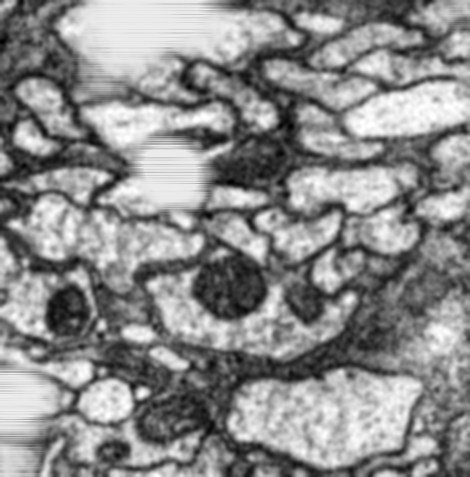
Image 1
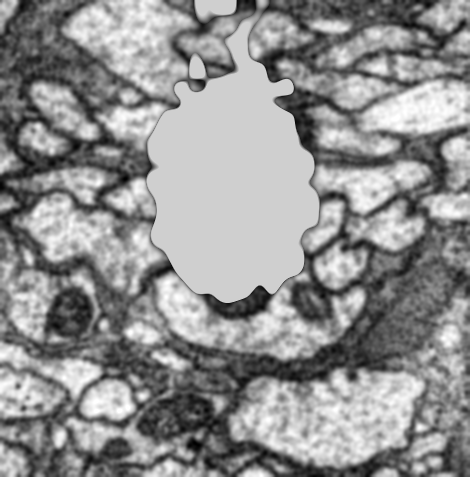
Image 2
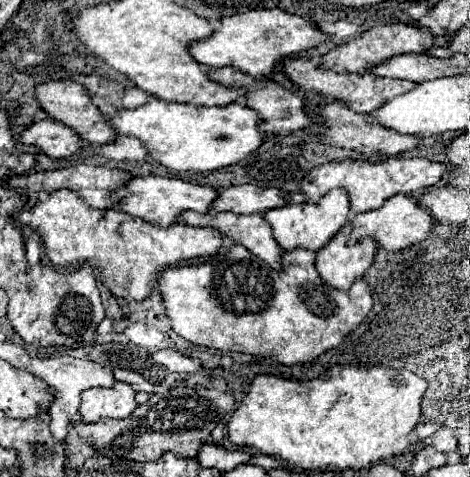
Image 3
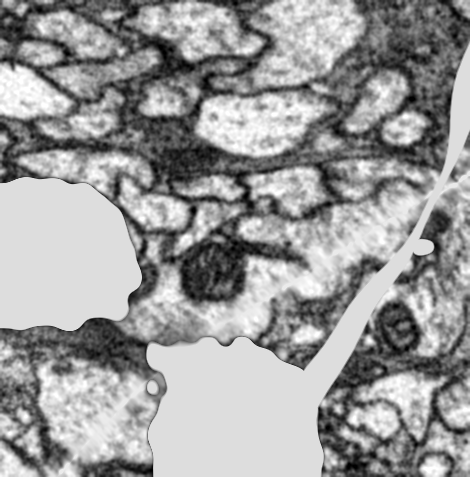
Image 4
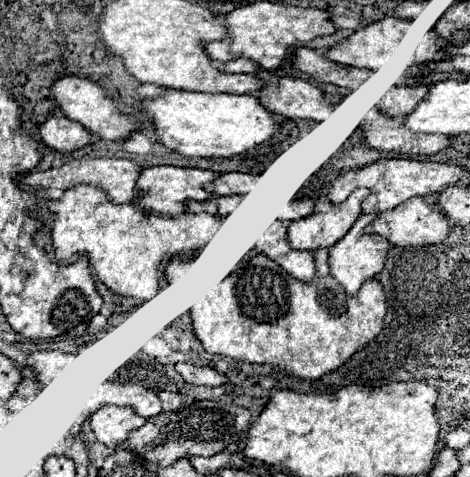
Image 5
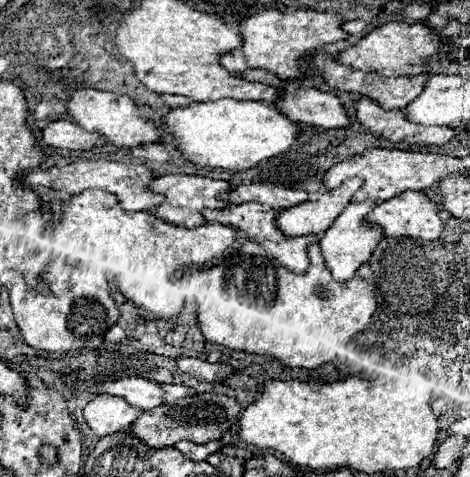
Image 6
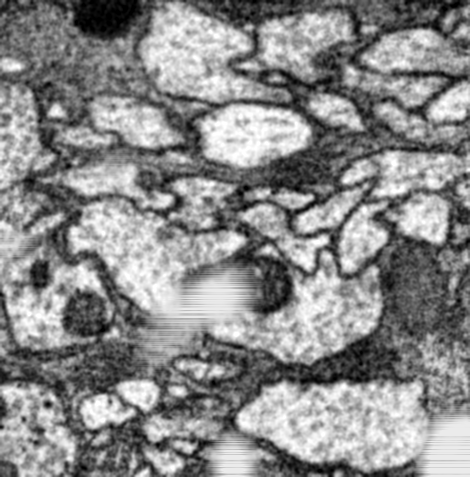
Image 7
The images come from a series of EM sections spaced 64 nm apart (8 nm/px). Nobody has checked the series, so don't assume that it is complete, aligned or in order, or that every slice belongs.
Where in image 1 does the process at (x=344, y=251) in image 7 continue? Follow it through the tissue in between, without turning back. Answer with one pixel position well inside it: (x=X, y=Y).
(x=332, y=271)

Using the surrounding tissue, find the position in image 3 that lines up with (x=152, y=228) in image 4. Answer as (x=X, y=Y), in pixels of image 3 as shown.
(x=312, y=240)

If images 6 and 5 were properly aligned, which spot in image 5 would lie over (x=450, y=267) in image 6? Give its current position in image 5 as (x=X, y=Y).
(x=461, y=274)

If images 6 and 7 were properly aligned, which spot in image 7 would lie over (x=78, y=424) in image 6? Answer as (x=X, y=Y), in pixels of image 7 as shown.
(x=72, y=422)

